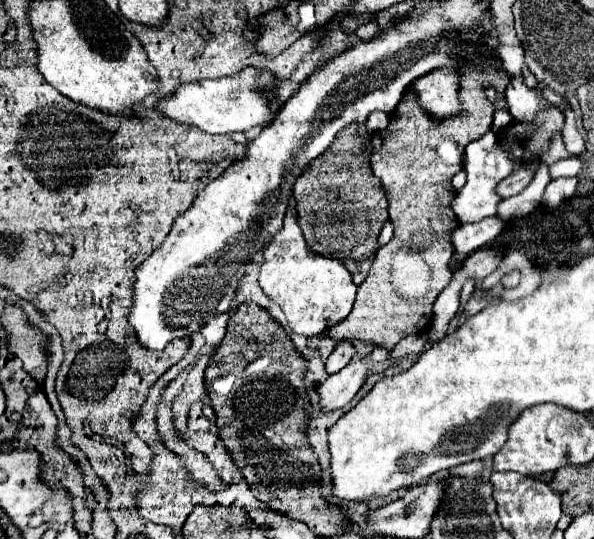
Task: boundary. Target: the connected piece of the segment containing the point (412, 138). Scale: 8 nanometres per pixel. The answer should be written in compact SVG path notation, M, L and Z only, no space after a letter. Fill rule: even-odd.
M470 38L466 44L472 44L476 50L468 52L454 66L460 74L464 114L450 116L450 120L432 120L420 108L416 92L408 90L390 114L388 128L372 134L372 170L388 190L394 236L376 252L368 278L358 286L352 312L340 324L328 328L328 336L334 340L358 338L394 348L408 334L420 334L430 326L434 300L452 278L448 264L454 246L450 236L458 228L458 220L452 216L452 196L456 194L452 178L462 168L464 148L492 128L496 108L508 108L506 88L512 82L512 74L502 68L502 58L496 54L492 40ZM488 88L496 88L496 100L488 100Z

